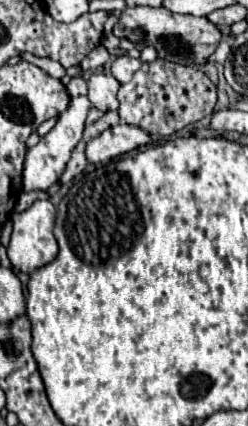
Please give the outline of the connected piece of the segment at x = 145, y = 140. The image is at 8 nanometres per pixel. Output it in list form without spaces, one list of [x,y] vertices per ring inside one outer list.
[[[124,122],[108,128],[98,138],[90,140],[86,146],[86,158],[92,164],[98,162],[110,162],[112,158],[126,154],[134,148],[146,146],[152,142],[152,136],[146,134],[138,126],[126,126]]]

